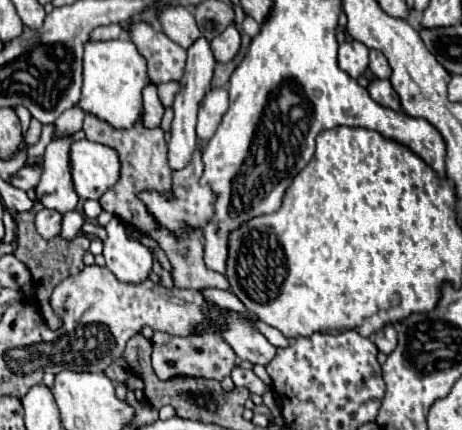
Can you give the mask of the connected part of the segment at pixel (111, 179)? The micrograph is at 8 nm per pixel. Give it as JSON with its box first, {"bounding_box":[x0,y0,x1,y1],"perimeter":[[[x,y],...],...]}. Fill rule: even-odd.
{"bounding_box":[71,140,119,200],"perimeter":[[[89,140],[71,144],[71,176],[79,198],[97,200],[119,178],[119,158],[113,148]]]}

